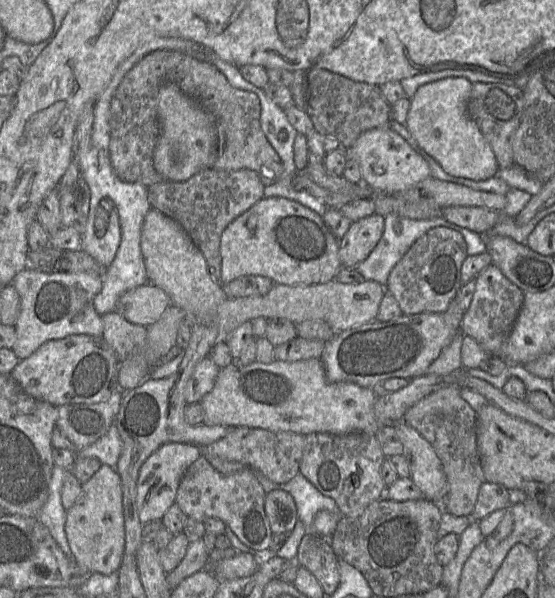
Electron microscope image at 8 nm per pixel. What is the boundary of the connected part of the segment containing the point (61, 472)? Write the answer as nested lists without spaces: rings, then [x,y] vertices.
[[[54,466],[49,486],[49,494],[46,503],[38,514],[40,522],[47,527],[60,549],[67,557],[72,557],[72,553],[67,541],[65,524],[67,511],[64,509],[61,500],[62,485],[64,477],[72,470],[66,470]]]

